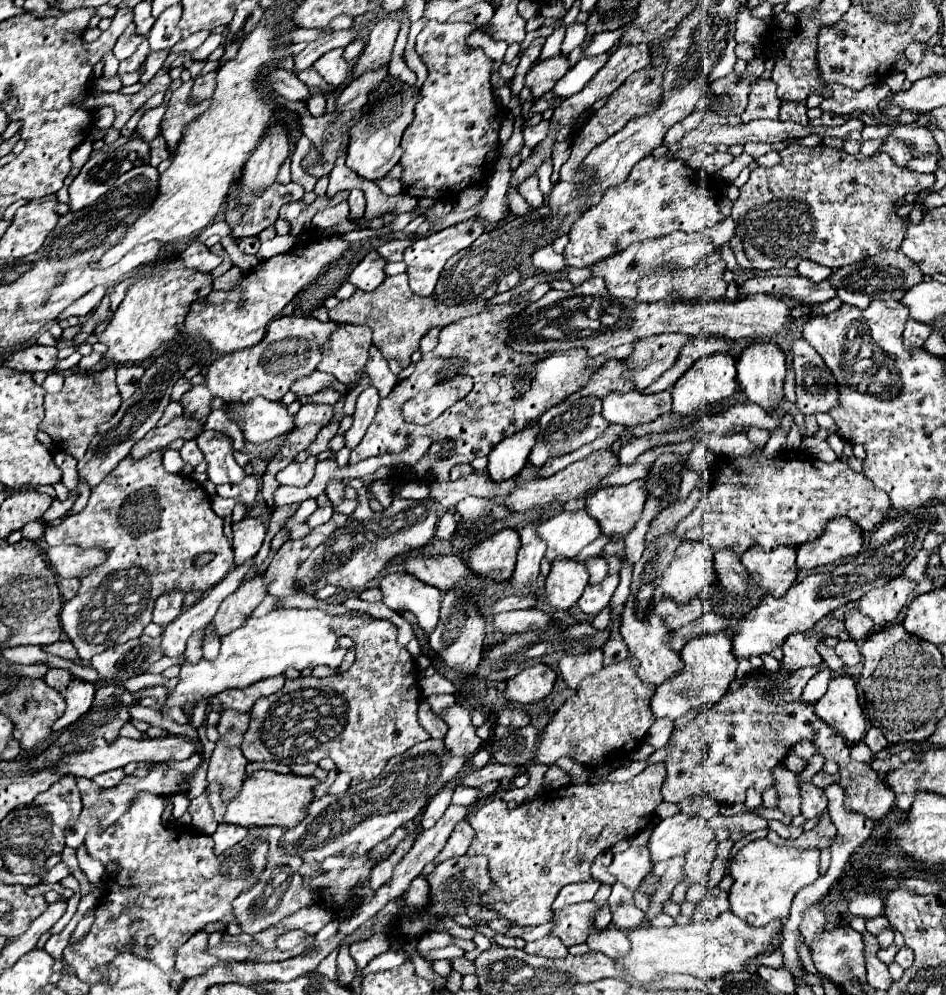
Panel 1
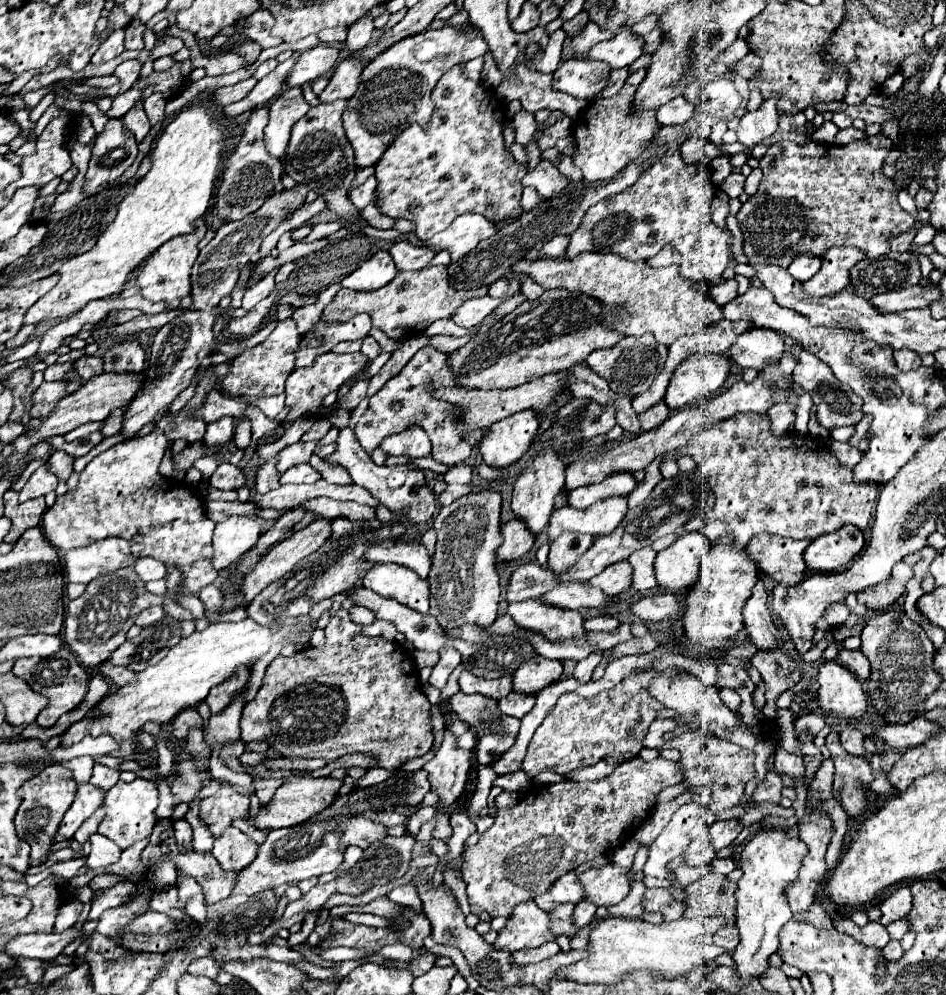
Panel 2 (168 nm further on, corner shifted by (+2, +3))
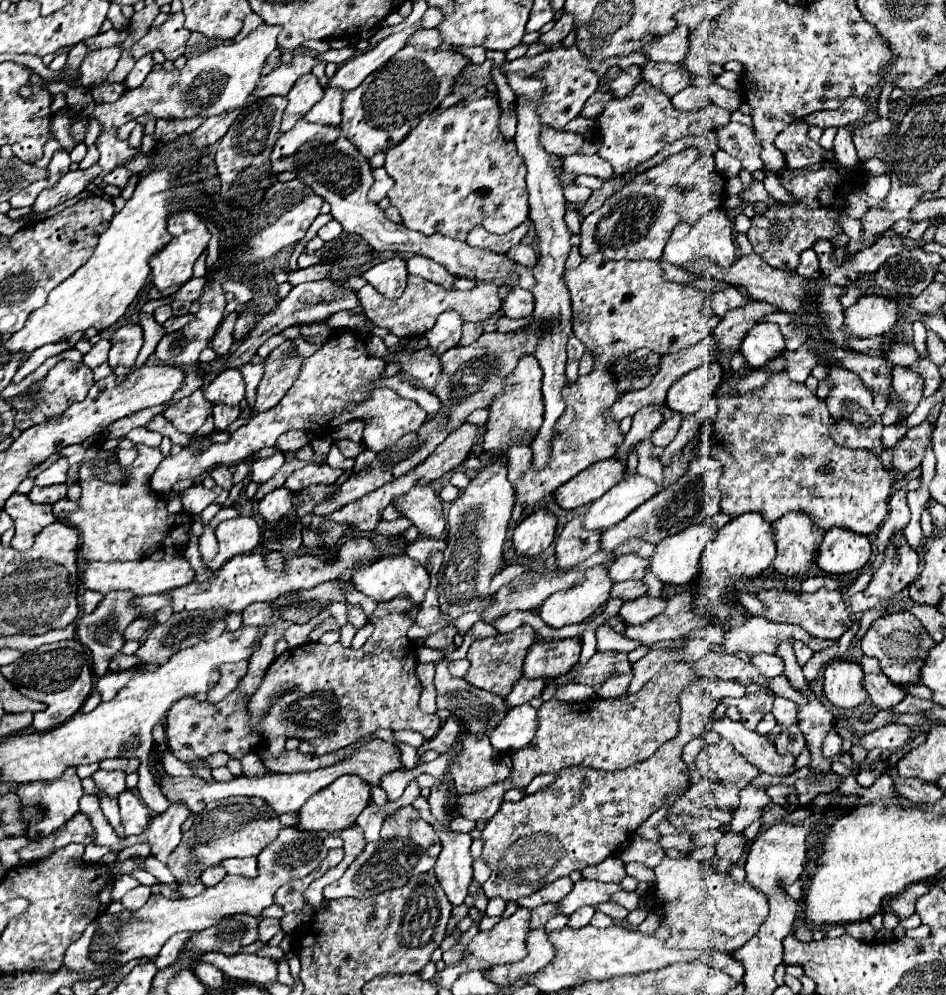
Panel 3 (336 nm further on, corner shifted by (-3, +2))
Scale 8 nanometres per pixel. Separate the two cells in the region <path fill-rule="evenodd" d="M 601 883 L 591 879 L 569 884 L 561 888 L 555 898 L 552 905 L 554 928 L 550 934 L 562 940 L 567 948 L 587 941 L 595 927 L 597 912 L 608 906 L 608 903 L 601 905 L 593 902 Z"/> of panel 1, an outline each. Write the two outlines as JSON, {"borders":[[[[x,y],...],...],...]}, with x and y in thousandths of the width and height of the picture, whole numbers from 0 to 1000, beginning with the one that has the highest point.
{"borders":[[[[625,883],[614,885],[614,887],[598,889],[596,892],[593,892],[589,903],[587,903],[584,916],[595,915],[595,913],[608,908],[627,906],[635,887],[631,883]]],[[[618,906],[586,916],[584,920],[586,933],[581,939],[594,945],[594,949],[599,953],[619,947],[624,936],[629,932],[631,917],[640,911],[643,911],[643,908],[635,910]]]]}

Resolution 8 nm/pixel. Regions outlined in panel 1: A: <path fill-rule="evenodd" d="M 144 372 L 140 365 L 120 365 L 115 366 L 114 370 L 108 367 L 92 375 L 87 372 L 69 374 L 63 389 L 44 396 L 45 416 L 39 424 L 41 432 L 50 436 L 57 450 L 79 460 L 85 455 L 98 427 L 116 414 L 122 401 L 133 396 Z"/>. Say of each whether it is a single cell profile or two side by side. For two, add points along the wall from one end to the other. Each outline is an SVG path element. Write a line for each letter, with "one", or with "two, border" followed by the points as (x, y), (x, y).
A: two, border (114, 369), (115, 385), (122, 400)

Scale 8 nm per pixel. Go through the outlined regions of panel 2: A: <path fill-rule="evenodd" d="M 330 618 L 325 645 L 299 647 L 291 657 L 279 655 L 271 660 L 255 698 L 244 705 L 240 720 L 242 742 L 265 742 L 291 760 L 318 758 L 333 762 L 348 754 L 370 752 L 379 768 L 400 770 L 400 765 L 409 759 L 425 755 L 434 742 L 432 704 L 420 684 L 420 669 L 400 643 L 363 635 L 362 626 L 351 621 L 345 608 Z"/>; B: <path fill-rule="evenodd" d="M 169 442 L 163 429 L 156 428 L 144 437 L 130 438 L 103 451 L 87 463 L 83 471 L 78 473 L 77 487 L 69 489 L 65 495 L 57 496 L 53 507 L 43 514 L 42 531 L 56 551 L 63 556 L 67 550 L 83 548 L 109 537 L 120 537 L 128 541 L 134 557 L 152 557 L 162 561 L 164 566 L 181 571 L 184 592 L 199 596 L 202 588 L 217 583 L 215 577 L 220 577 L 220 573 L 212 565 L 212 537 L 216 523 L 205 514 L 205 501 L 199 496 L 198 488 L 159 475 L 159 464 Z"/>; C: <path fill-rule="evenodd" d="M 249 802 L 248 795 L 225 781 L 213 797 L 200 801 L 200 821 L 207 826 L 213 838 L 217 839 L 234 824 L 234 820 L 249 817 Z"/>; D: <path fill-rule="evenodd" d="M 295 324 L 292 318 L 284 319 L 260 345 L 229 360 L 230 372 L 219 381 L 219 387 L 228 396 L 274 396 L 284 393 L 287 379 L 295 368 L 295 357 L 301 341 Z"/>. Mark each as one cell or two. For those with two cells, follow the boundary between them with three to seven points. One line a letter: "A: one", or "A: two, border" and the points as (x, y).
A: one
B: one
C: one
D: one

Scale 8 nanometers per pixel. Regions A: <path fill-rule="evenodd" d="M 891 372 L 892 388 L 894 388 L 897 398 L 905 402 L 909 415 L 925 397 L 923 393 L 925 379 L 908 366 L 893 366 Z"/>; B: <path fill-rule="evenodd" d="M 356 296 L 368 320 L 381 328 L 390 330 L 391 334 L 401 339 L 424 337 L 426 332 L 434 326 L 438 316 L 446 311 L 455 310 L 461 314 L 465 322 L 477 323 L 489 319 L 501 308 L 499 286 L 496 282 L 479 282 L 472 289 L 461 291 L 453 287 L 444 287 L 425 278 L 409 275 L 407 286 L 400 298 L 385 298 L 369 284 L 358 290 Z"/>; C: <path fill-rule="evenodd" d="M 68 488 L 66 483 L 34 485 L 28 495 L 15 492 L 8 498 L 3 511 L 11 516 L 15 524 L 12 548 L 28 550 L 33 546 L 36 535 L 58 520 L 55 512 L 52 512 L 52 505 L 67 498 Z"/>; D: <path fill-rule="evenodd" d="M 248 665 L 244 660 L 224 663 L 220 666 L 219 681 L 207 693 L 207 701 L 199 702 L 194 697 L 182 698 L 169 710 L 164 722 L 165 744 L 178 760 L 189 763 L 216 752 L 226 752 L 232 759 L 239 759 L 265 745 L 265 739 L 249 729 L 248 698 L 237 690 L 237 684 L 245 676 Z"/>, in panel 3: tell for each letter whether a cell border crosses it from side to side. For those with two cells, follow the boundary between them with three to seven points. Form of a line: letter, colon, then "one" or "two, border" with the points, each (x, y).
A: one
B: one
C: two, border (28, 495), (27, 497), (31, 501), (44, 502), (51, 505)
D: two, border (236, 689), (234, 688), (216, 703), (206, 701)

